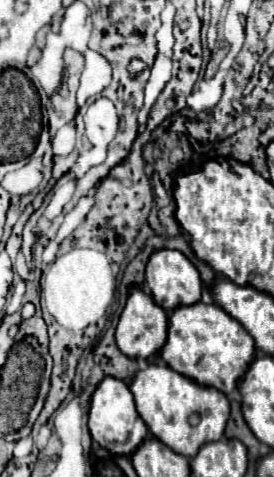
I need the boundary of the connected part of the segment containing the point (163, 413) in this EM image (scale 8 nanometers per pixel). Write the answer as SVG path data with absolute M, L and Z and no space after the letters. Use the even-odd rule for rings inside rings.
M157 363L141 369L129 387L135 397L139 415L149 427L149 433L175 453L191 459L197 455L201 445L219 441L223 437L229 419L229 401L221 391L211 387L199 387L171 367Z

